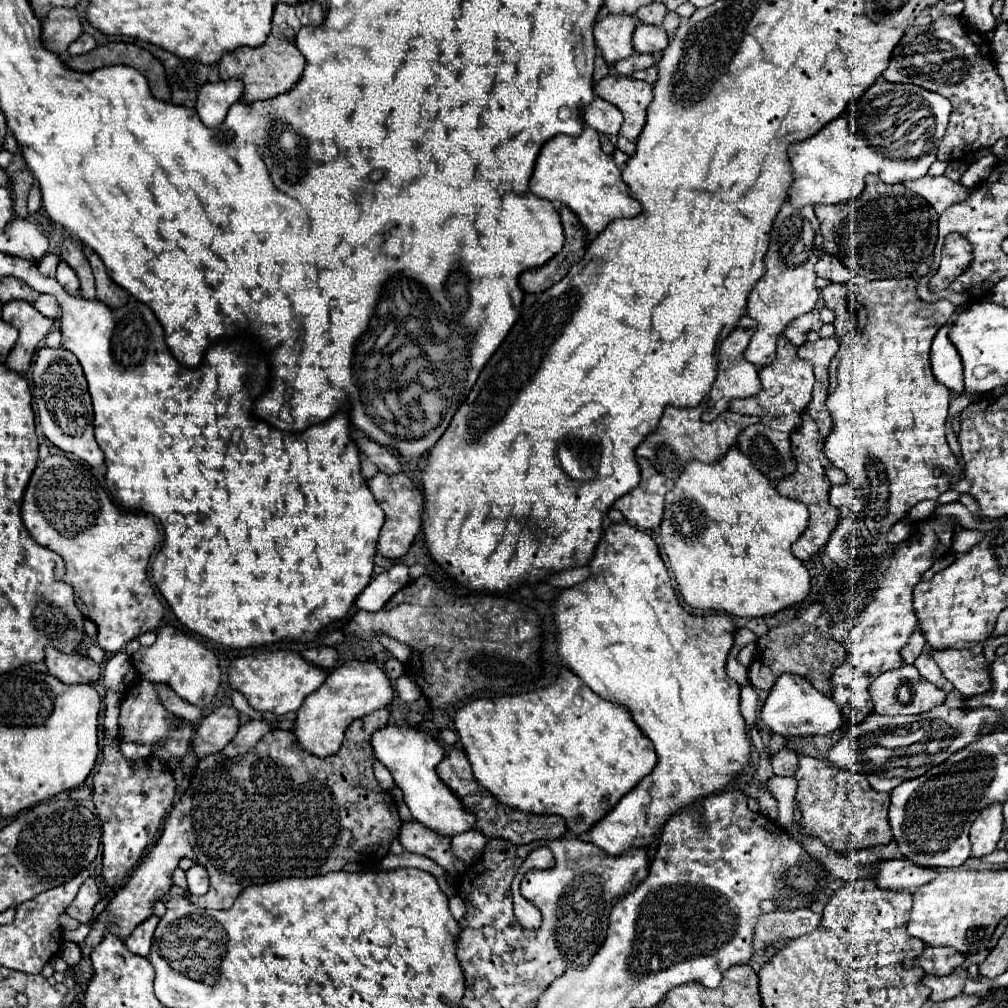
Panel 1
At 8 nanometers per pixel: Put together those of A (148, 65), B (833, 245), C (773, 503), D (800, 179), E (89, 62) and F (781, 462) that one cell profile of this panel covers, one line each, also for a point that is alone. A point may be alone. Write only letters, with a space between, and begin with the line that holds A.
A E
B
C
D
F

